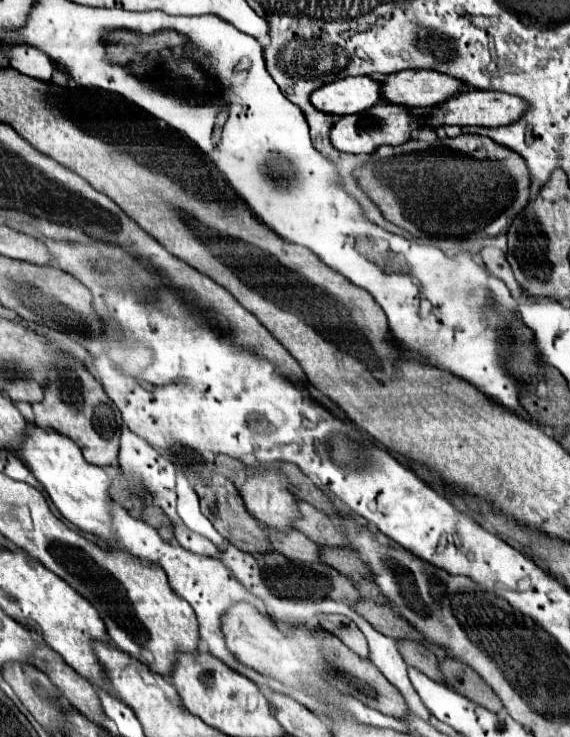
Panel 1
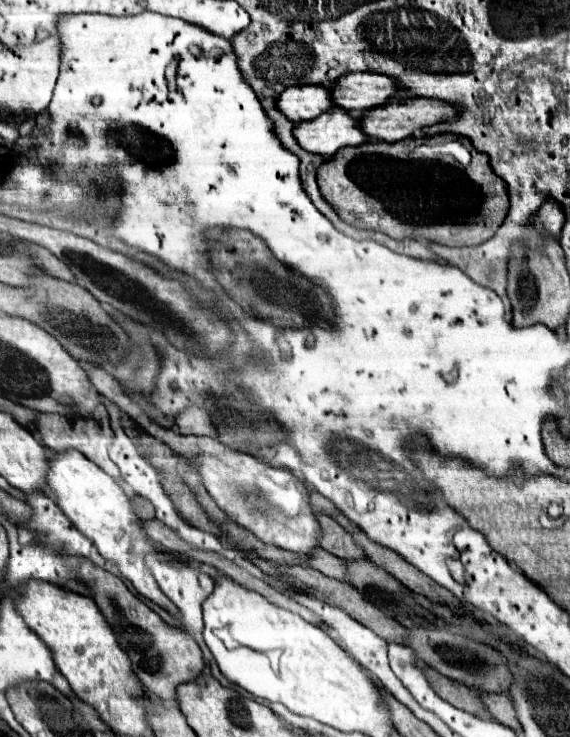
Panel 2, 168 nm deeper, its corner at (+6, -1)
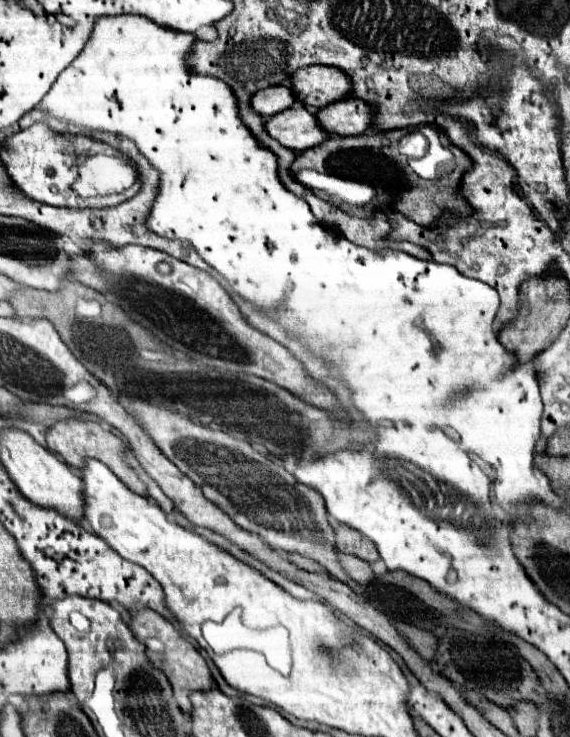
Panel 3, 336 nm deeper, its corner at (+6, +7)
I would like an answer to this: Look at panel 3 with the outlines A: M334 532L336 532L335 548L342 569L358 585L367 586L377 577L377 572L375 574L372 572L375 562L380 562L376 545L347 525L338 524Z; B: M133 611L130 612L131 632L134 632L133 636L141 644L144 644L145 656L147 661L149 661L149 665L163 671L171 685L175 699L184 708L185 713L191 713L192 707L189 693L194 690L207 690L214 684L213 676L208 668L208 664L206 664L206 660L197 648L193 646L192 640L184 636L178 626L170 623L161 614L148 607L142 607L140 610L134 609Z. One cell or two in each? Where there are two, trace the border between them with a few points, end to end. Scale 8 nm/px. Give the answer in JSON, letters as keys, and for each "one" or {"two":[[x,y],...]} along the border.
{"A":{"two":[[337,551],[352,554],[373,564]]},"B":"one"}

